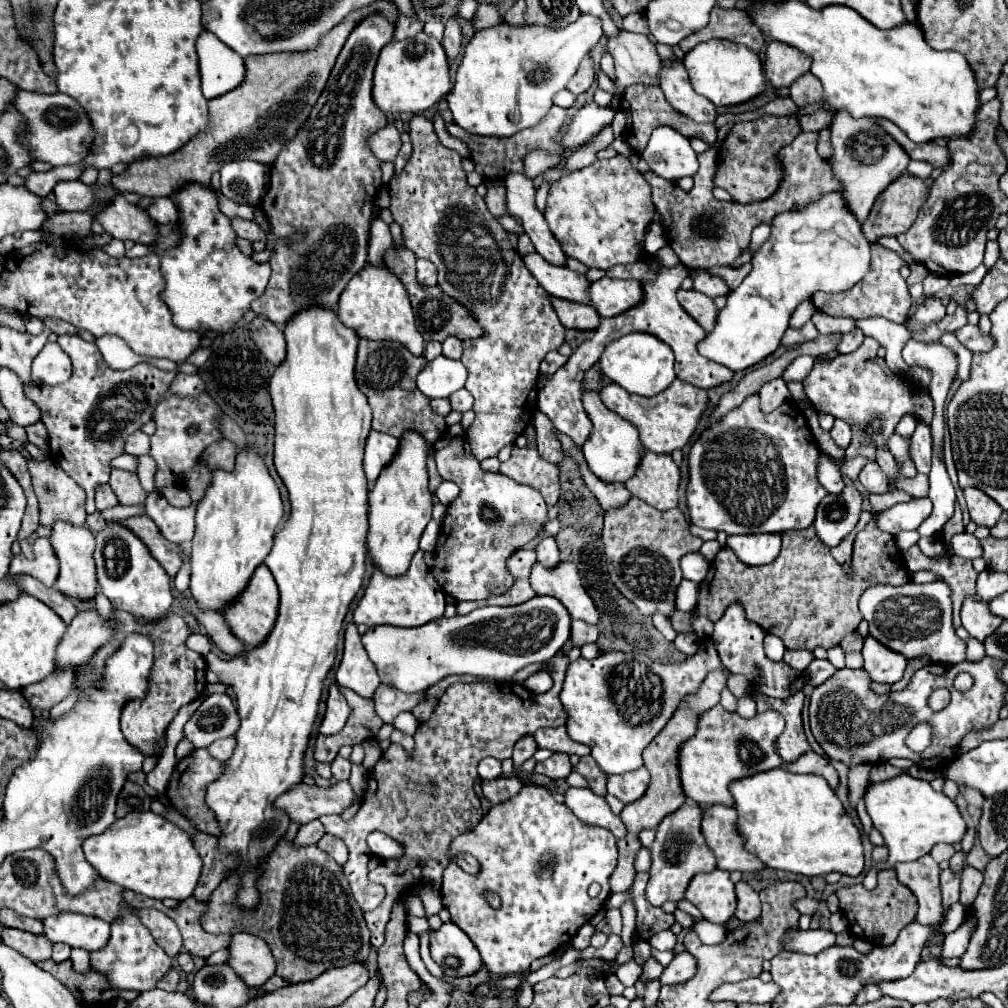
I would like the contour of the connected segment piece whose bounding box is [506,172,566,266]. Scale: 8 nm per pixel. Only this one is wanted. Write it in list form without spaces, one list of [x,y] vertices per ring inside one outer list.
[[[526,174],[506,176],[506,210],[510,216],[518,218],[524,232],[530,236],[536,252],[550,264],[564,266],[566,254],[550,232],[542,210],[536,206],[536,186]]]

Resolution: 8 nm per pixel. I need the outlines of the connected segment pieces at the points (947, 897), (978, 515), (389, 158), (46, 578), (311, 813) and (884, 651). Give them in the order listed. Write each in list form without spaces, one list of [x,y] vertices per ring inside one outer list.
[[[950,868],[942,870],[942,874],[940,874],[940,890],[942,890],[944,916],[950,910],[950,906],[960,900],[960,878],[962,878],[962,872],[954,872]]]
[[[966,488],[964,490],[964,498],[966,498],[966,504],[968,504],[970,518],[978,526],[992,528],[1000,520],[1002,508],[990,496],[986,496],[982,490],[978,490],[978,488]]]
[[[386,124],[376,134],[370,136],[370,150],[374,156],[382,162],[394,162],[398,150],[400,150],[400,132],[394,124]]]
[[[36,538],[36,542],[32,544],[32,552],[34,552],[34,558],[26,558],[24,554],[14,556],[10,564],[10,572],[30,574],[38,578],[42,584],[52,586],[58,576],[58,560],[48,538]]]
[[[300,782],[278,796],[274,808],[284,810],[292,822],[304,826],[324,814],[342,814],[342,810],[356,800],[360,800],[360,796],[352,792],[348,782],[338,782],[328,788]]]
[[[872,636],[864,640],[862,656],[864,656],[864,670],[870,674],[874,682],[888,682],[888,684],[898,682],[908,664],[906,656],[898,656],[898,652],[890,652],[890,648],[878,644],[878,640],[874,640]]]

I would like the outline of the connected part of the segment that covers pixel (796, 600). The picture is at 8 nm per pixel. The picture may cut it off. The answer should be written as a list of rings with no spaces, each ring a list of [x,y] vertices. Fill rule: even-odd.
[[[872,520],[854,540],[852,572],[846,572],[838,564],[830,548],[822,544],[814,532],[814,526],[794,532],[784,532],[782,550],[770,564],[748,568],[734,556],[734,550],[724,546],[714,558],[706,580],[700,584],[700,598],[694,610],[674,612],[670,616],[672,626],[678,634],[692,632],[692,618],[706,616],[716,622],[730,602],[742,602],[748,620],[760,624],[766,632],[782,638],[790,650],[814,650],[816,646],[834,648],[840,640],[854,632],[863,618],[858,610],[862,592],[878,582],[906,584],[908,572],[896,550],[894,536],[880,532]]]

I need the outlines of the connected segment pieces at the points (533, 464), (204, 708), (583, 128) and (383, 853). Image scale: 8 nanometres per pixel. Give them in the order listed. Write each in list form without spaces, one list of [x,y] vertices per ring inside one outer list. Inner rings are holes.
[[[514,446],[512,456],[500,466],[500,472],[516,480],[518,484],[528,484],[536,488],[548,504],[558,502],[560,496],[558,466],[542,460],[534,446],[528,448]]]
[[[210,694],[184,726],[186,738],[196,748],[208,748],[214,740],[238,732],[238,712],[228,694]]]
[[[590,102],[586,106],[582,106],[570,122],[570,130],[568,134],[564,134],[564,138],[560,140],[562,148],[568,150],[572,146],[578,146],[586,140],[590,140],[592,136],[596,136],[606,124],[610,124],[614,118],[614,112],[608,106],[596,106],[596,102]]]
[[[374,832],[368,836],[368,846],[370,846],[372,854],[382,860],[398,860],[398,856],[402,856],[402,852],[404,852],[402,844],[398,844],[394,838],[380,834],[380,832]]]

